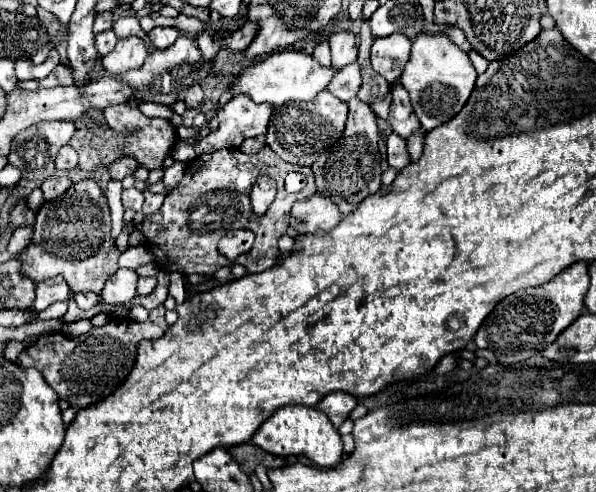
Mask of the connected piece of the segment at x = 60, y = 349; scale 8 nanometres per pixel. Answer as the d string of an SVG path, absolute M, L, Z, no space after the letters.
M157 306L145 322L111 318L105 326L93 326L85 336L79 338L67 338L63 334L41 336L35 340L35 344L19 354L17 364L21 368L37 368L47 384L59 394L59 398L67 400L71 408L87 408L113 394L125 382L137 358L137 344L143 338L161 338L169 330L165 312L165 306Z

